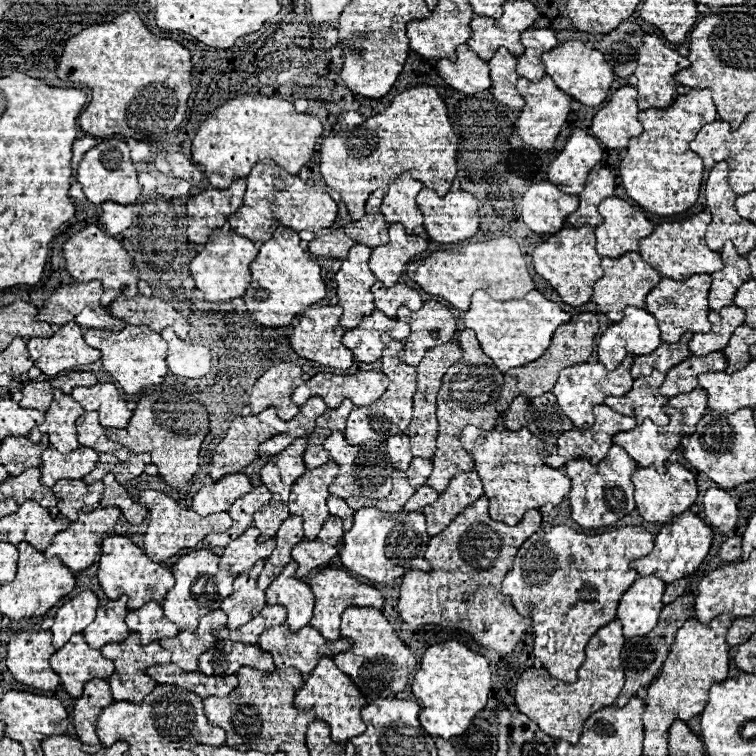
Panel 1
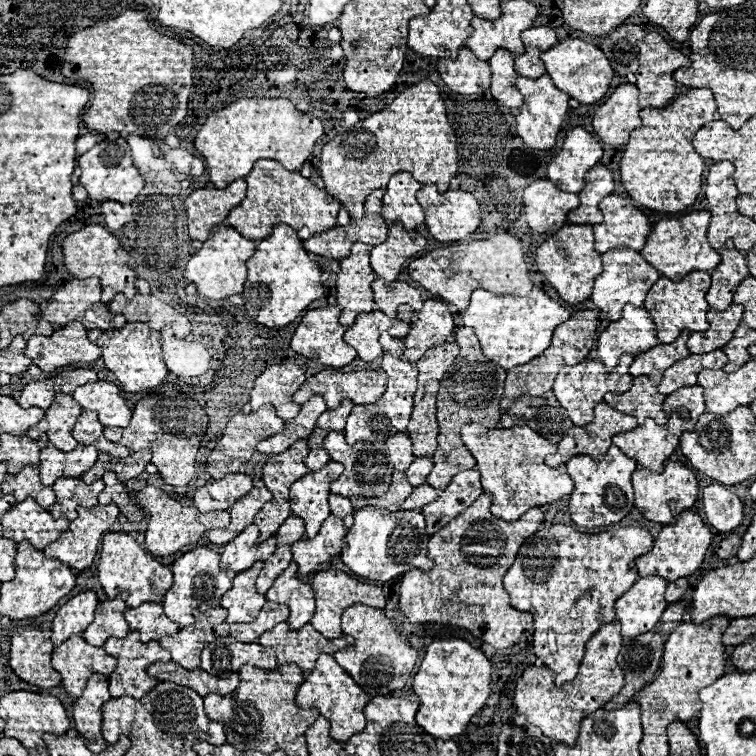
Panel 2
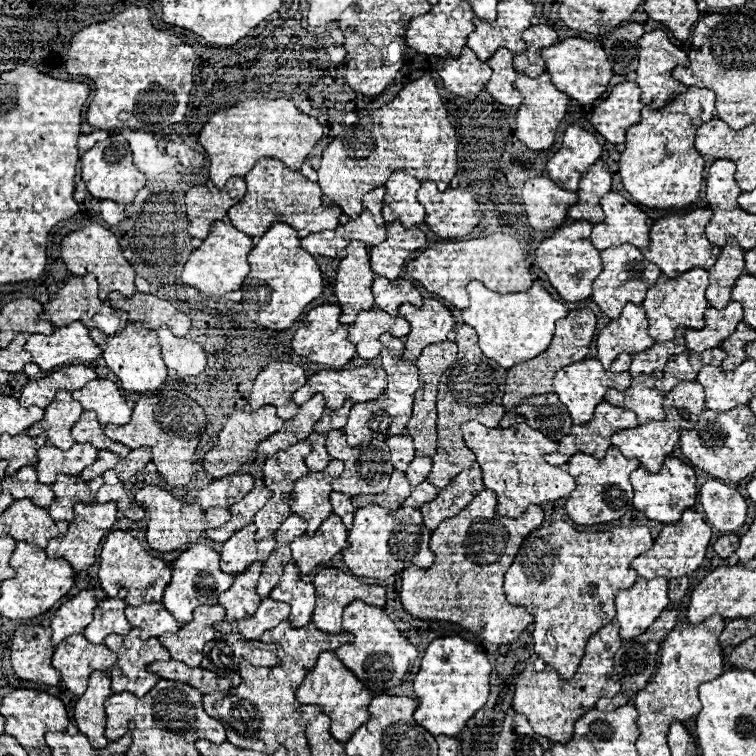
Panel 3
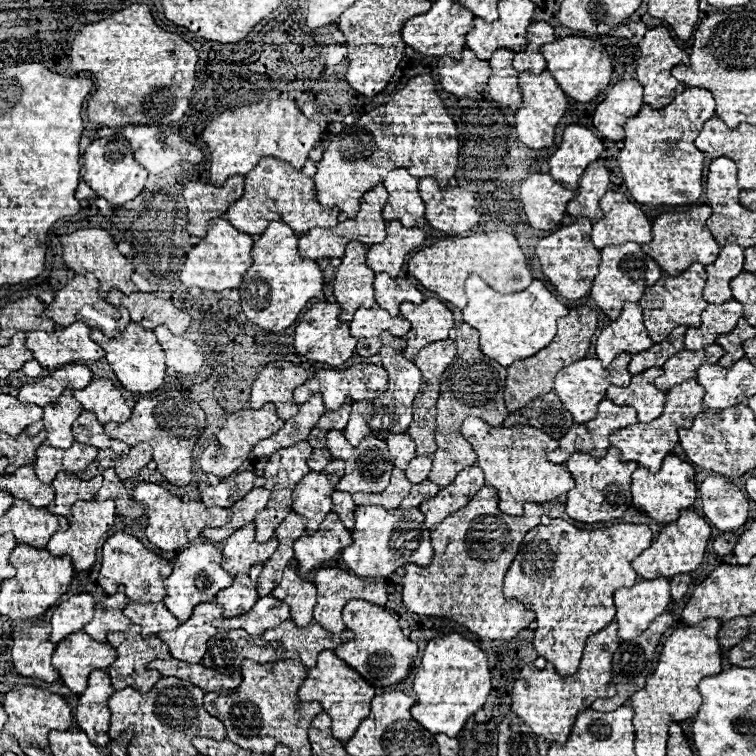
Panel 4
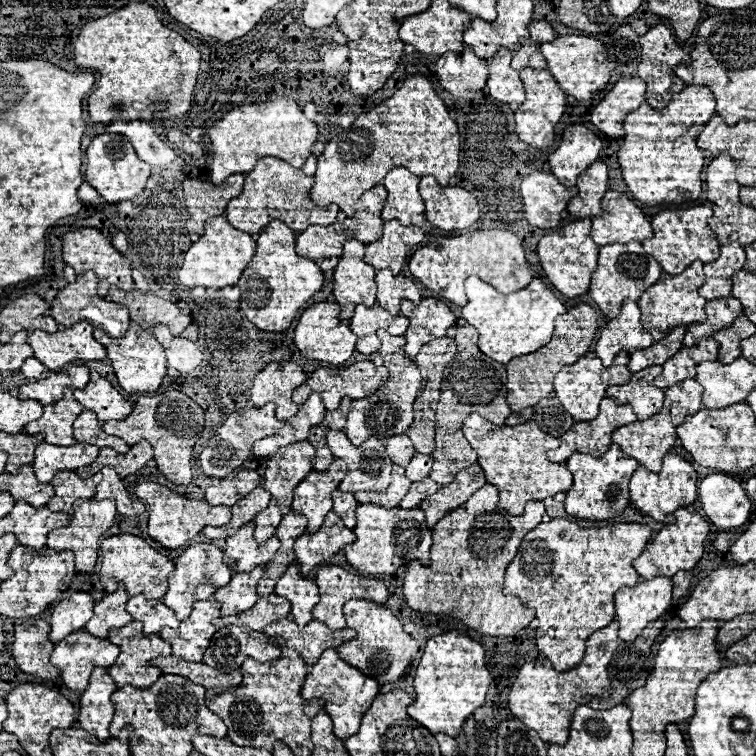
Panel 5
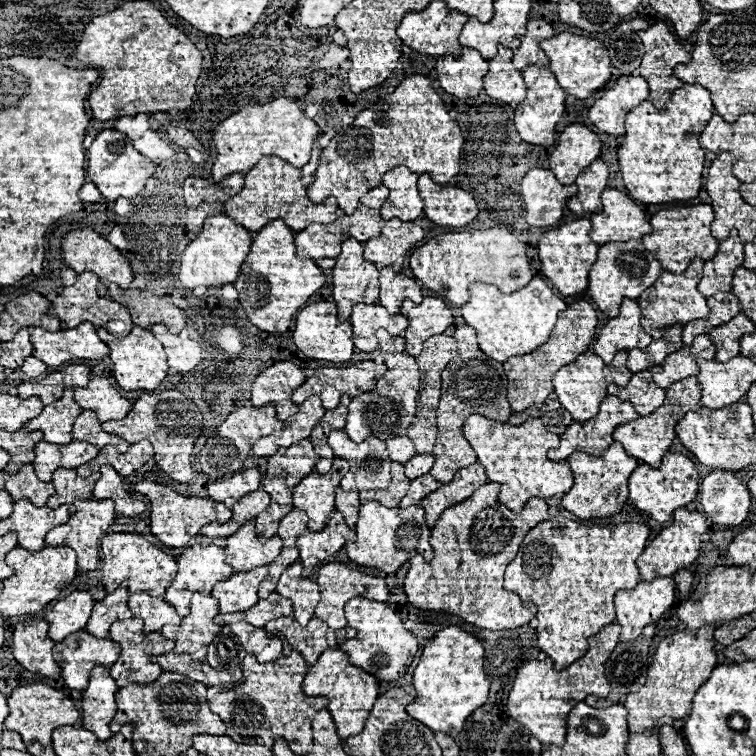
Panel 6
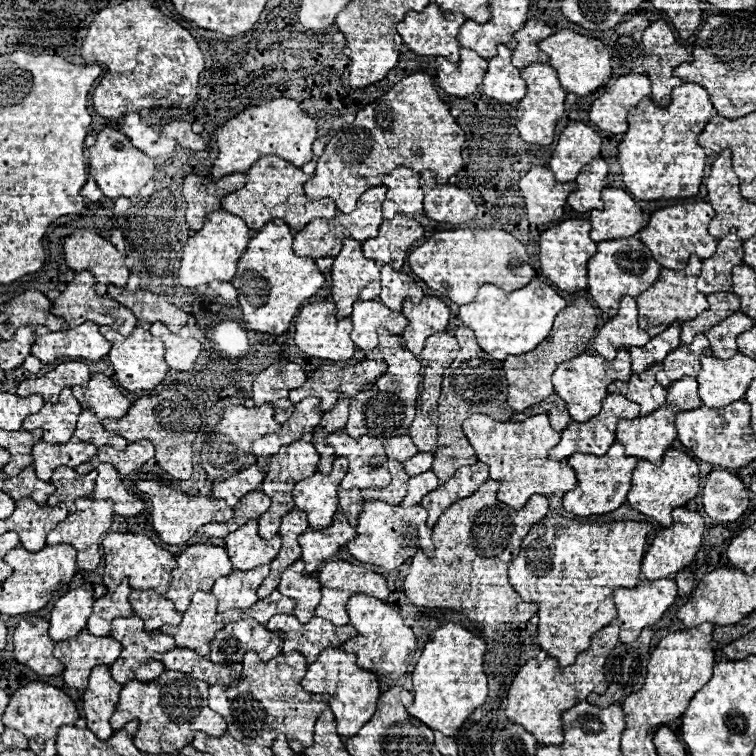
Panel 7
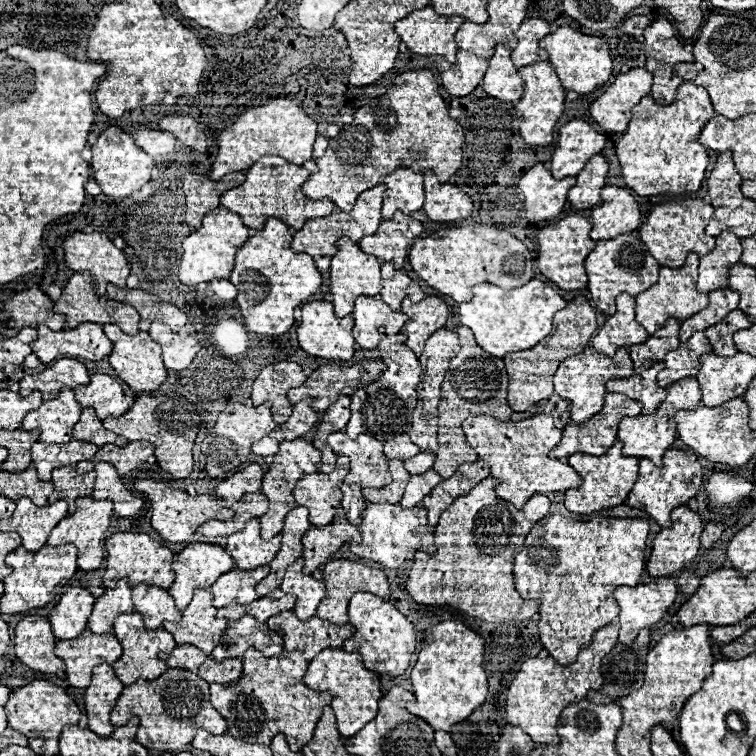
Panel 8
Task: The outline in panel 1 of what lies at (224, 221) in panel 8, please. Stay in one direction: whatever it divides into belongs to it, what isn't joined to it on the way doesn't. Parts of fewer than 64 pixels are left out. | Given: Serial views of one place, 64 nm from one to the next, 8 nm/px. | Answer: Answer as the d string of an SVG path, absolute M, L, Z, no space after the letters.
M220 228L214 230L216 234L210 236L208 244L204 244L204 250L192 260L190 274L196 280L196 288L204 294L204 300L208 302L228 302L232 298L244 296L248 290L250 280L250 262L256 260L258 250L256 244L244 236L238 236L236 232L220 232Z

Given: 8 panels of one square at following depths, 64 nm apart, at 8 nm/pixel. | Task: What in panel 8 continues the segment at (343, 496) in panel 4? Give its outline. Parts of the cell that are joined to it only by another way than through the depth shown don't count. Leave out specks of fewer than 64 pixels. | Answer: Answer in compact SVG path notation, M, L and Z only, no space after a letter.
M352 484L352 486L342 486L342 510L346 514L346 518L352 522L352 524L360 524L360 516L362 516L362 510L366 508L366 500L362 498L362 488L358 484Z

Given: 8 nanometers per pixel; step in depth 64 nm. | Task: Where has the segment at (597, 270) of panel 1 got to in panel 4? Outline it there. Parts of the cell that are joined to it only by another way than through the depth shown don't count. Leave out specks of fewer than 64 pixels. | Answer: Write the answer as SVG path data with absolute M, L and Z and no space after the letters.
M578 218L570 226L562 226L554 234L542 238L536 246L536 256L542 264L544 274L548 276L550 284L560 292L560 296L568 300L578 300L588 296L592 280L596 278L598 266L600 266L600 250L594 248L590 240L592 222L588 218Z

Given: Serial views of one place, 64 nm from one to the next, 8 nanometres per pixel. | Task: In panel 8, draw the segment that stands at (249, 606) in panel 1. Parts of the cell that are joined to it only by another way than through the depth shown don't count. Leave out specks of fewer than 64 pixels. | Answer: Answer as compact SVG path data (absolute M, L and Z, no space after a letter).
M270 566L248 570L248 572L234 570L220 576L220 580L216 580L210 588L214 594L214 606L224 608L228 604L252 604L258 598L254 588L260 580L268 576L268 572Z

